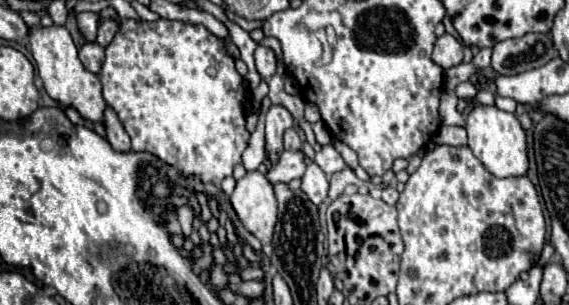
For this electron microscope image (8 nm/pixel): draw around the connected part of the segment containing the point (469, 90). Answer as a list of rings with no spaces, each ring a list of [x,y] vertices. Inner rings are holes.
[[[463,82],[463,84],[459,84],[457,88],[455,88],[455,94],[459,96],[459,98],[463,98],[465,102],[467,102],[467,112],[471,112],[473,108],[477,108],[479,104],[477,104],[477,100],[475,100],[475,96],[477,96],[477,86],[473,84],[473,82]]]

